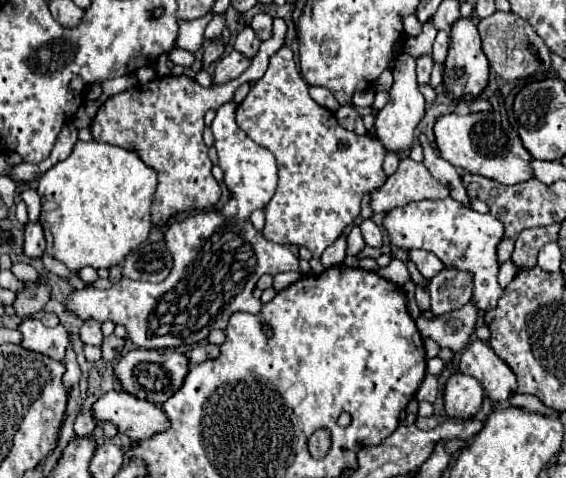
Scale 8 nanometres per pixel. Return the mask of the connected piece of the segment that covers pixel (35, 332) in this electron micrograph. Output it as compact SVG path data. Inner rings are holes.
M26 318L26 320L22 320L22 324L18 328L24 334L24 340L22 340L24 348L46 354L58 362L64 360L70 338L62 324L58 324L54 328L46 328L38 318Z

